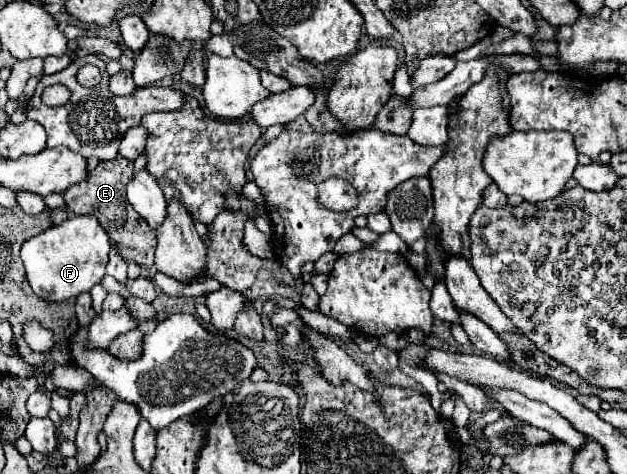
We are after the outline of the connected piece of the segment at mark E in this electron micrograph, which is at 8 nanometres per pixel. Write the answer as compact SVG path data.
M116 156L114 160L100 162L96 170L88 174L86 180L70 186L62 196L72 214L92 214L98 218L102 228L108 232L110 240L120 246L122 256L130 262L138 262L146 268L154 264L154 250L156 250L156 234L146 228L146 222L130 208L130 202L126 200L126 184L132 176L132 162Z

